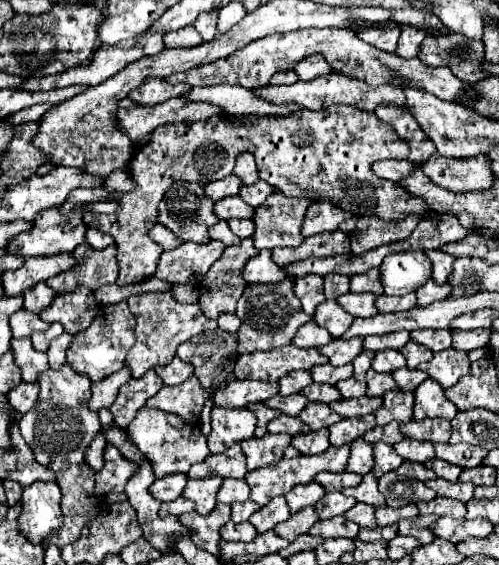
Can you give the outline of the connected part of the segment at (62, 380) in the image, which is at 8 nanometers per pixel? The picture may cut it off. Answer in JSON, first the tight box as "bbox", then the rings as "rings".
{"bbox":[20,365,100,547],"rings":[[[62,365],[58,371],[48,369],[38,377],[40,397],[38,405],[30,409],[20,421],[20,433],[30,445],[36,461],[56,473],[56,483],[62,489],[62,513],[64,525],[56,533],[60,537],[60,547],[74,543],[80,537],[80,531],[86,523],[96,517],[100,509],[98,499],[94,497],[94,471],[84,461],[84,451],[90,441],[100,431],[98,413],[88,411],[90,399],[90,381],[86,375],[76,375],[72,367]]]}

